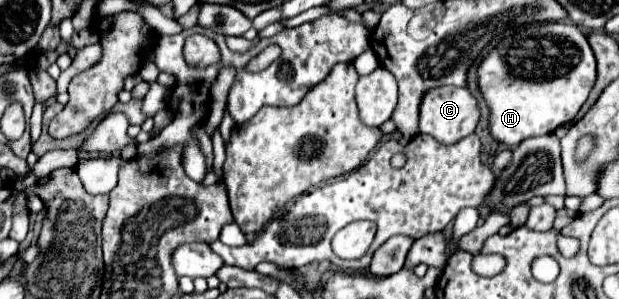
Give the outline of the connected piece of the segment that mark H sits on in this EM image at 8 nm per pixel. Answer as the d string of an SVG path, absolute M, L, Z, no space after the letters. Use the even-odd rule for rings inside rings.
M569 21L527 25L513 35L505 35L477 67L477 87L489 107L489 133L493 141L511 149L527 137L553 133L557 127L573 121L581 105L587 101L593 83L595 55L581 29Z

